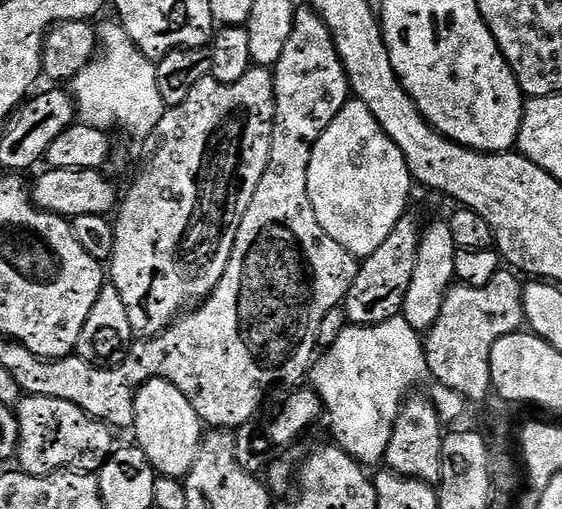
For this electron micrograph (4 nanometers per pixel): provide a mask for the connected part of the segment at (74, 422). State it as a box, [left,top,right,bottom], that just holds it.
[16,396,116,477]

